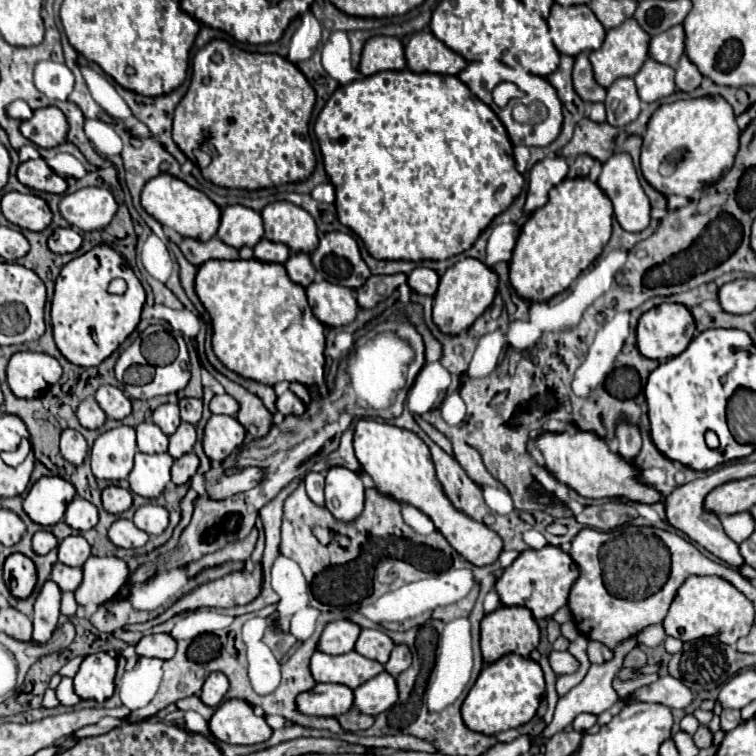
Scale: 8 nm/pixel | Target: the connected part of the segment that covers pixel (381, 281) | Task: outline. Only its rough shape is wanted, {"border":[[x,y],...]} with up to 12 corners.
{"border":[[404,274],[370,276],[356,290],[360,308],[376,308],[400,284]]}

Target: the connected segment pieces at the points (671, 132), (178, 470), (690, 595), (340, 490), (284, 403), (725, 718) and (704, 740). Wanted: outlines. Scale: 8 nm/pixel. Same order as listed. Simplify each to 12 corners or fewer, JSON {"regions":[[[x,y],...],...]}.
{"regions":[[[720,96],[664,104],[642,176],[664,196],[732,168],[740,130]],[[184,454],[172,464],[172,482],[186,484],[198,470],[198,456]],[[690,576],[664,630],[682,642],[736,644],[752,602],[718,576]],[[326,472],[326,508],[340,522],[362,514],[362,478]],[[286,390],[278,396],[278,412],[302,414],[304,404],[294,396],[294,392]],[[722,710],[720,728],[734,730],[740,724],[740,710]],[[700,726],[692,736],[698,748],[712,746],[712,734]]]}

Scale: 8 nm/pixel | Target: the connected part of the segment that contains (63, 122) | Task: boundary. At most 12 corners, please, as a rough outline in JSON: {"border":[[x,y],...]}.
{"border":[[56,106],[34,110],[20,124],[22,134],[40,148],[66,140],[68,120]]}

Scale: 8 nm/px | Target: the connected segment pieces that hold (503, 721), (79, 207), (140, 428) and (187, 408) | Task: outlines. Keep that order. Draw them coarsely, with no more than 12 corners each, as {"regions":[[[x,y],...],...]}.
{"regions":[[[506,654],[484,666],[462,704],[474,732],[530,722],[540,664]],[[106,188],[64,194],[60,214],[78,232],[110,224],[118,204]],[[154,422],[136,426],[138,450],[168,450],[168,436]],[[182,398],[180,418],[196,424],[202,416],[202,400]]]}

